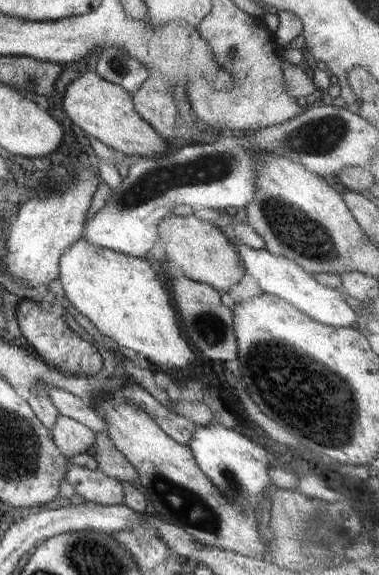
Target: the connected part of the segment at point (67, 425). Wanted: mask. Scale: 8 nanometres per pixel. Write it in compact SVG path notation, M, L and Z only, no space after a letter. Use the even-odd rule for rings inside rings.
M59 414L51 429L55 446L67 459L86 452L95 444L95 432L75 419Z

